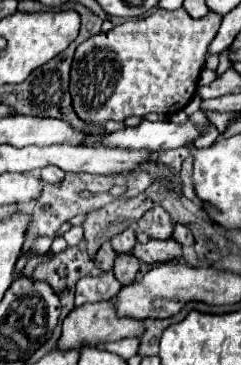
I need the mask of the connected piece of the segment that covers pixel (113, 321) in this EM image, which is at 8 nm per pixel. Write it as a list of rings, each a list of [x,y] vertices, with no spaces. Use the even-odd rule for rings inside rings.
[[[113,300],[95,302],[95,304],[83,304],[83,306],[75,308],[75,310],[63,320],[63,334],[61,334],[61,338],[59,338],[57,348],[75,348],[75,344],[95,344],[95,346],[101,346],[101,344],[105,344],[105,342],[141,336],[143,332],[145,332],[143,320],[119,316],[117,310],[115,310]]]

